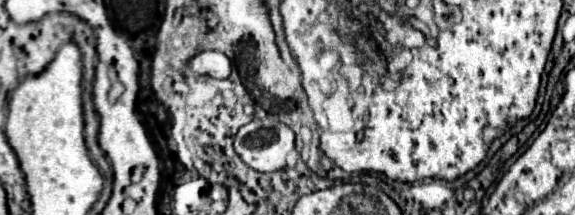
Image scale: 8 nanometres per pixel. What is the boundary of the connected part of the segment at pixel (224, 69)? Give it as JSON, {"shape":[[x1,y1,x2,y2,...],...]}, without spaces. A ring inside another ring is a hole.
{"shape":[[200,52,190,60,188,66,198,74,208,74,220,80,230,76,230,60,222,52]]}

